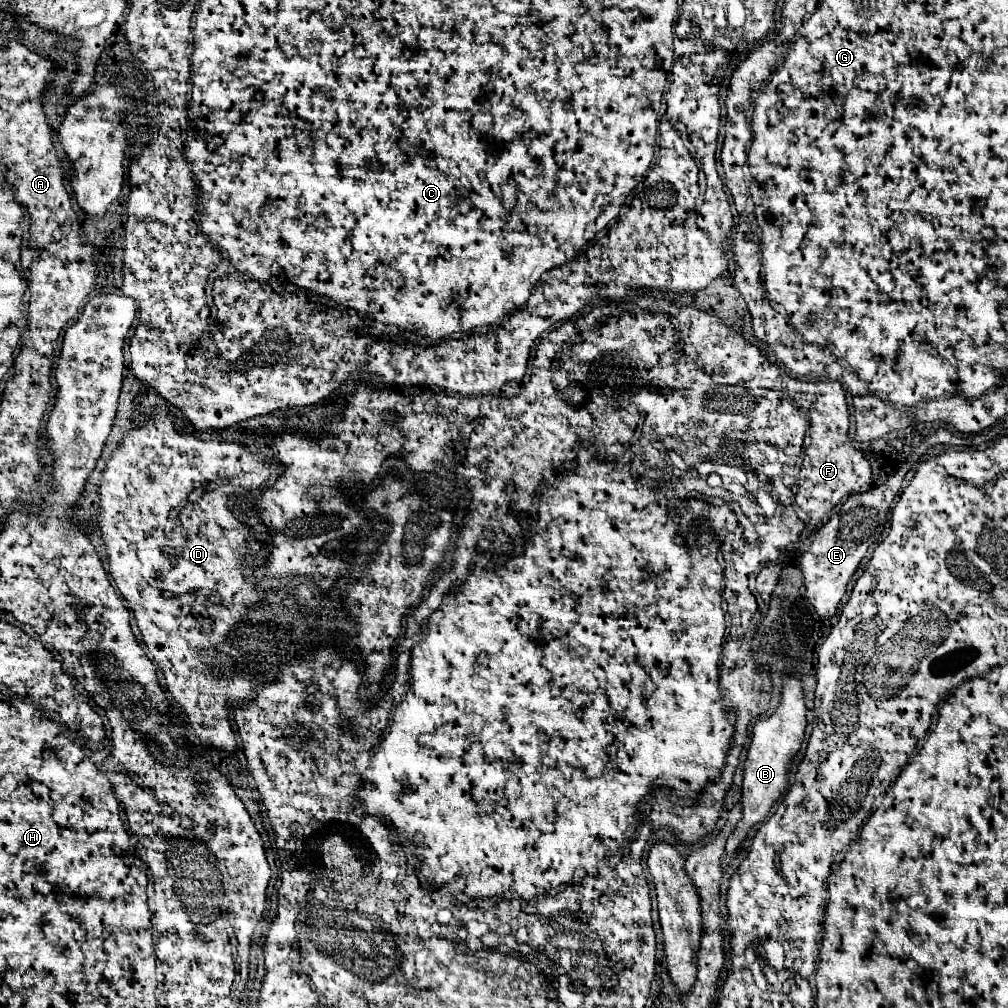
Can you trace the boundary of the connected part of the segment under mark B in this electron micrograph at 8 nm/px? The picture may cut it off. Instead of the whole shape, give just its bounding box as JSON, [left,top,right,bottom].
[726,678,806,856]

